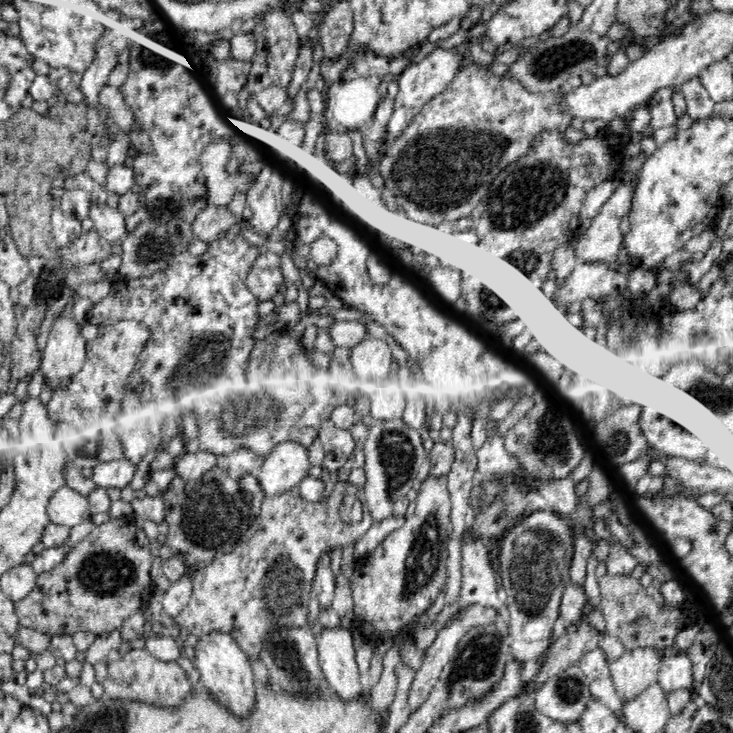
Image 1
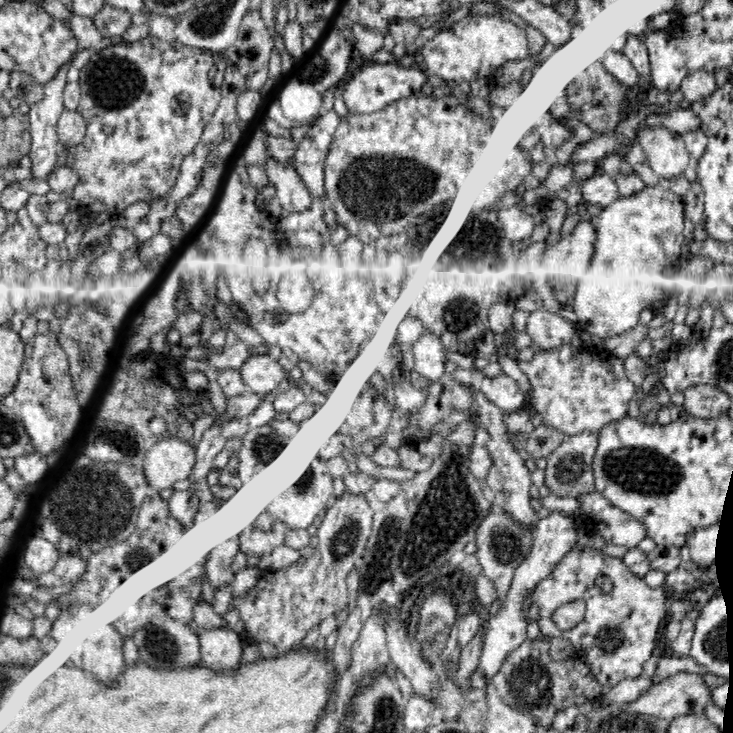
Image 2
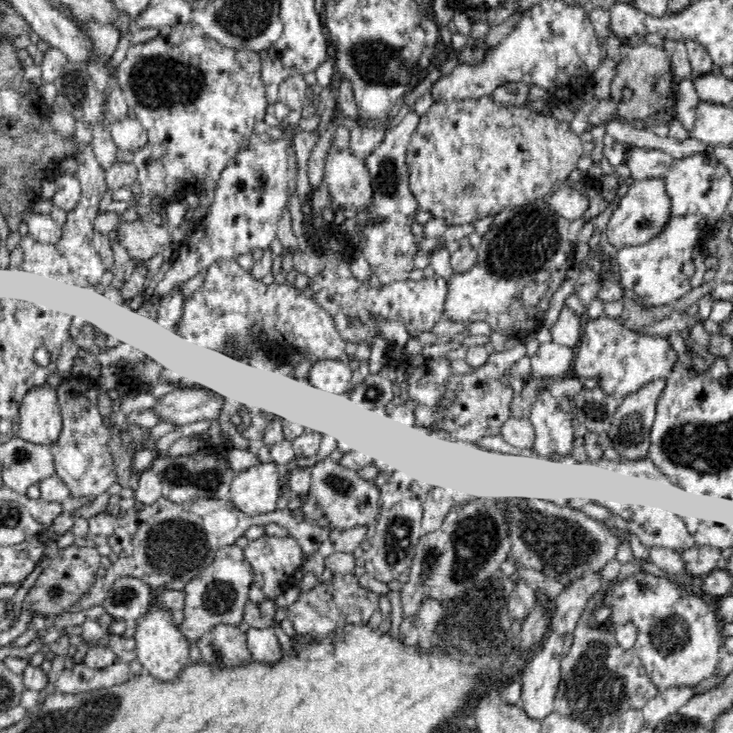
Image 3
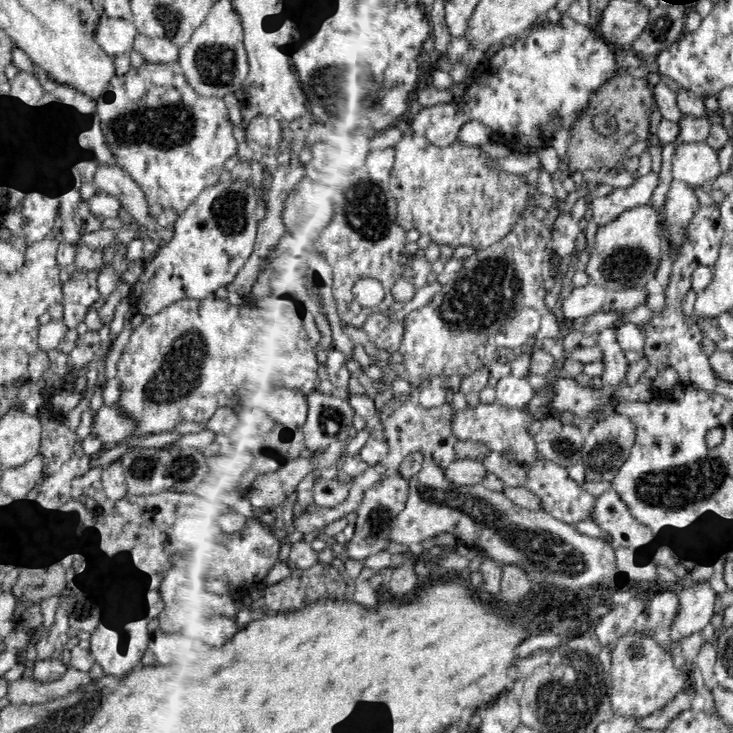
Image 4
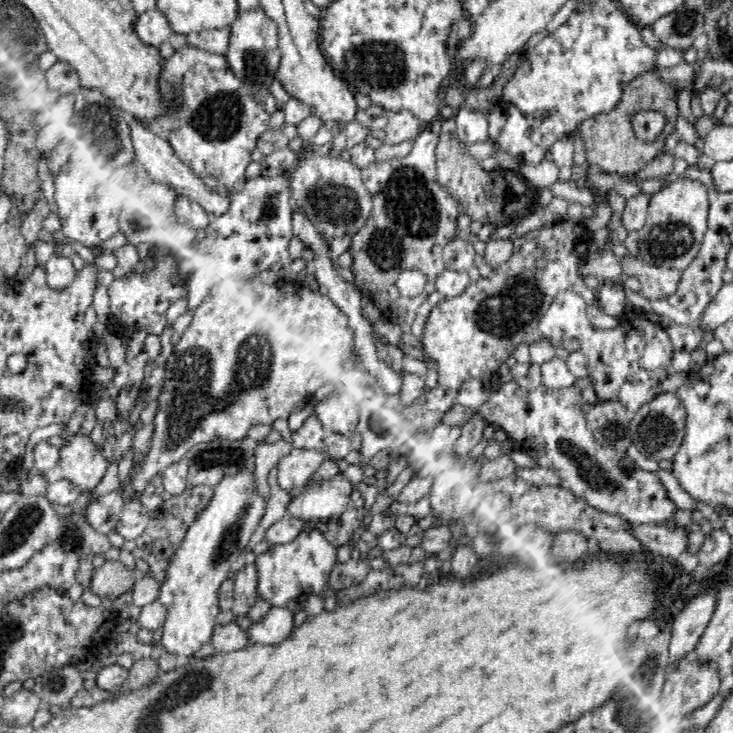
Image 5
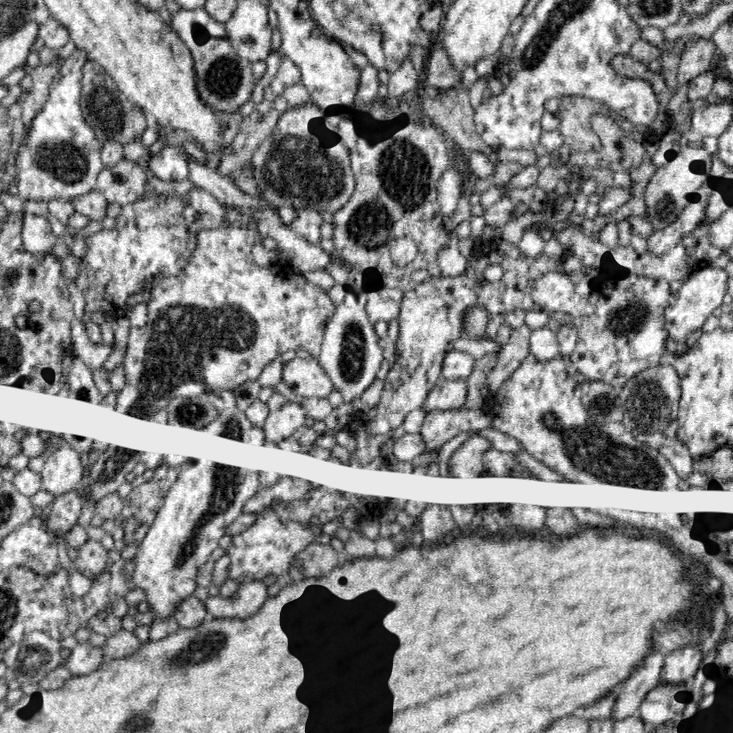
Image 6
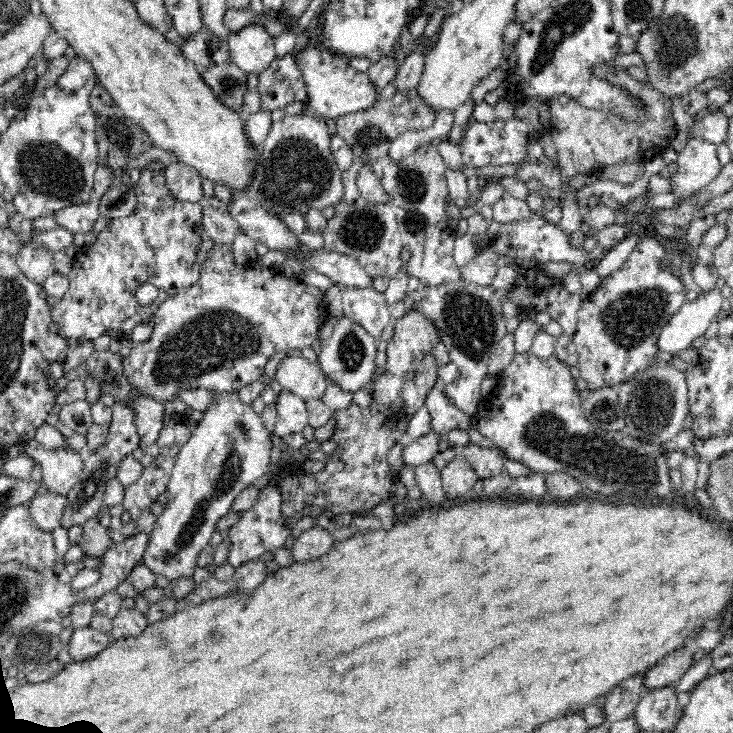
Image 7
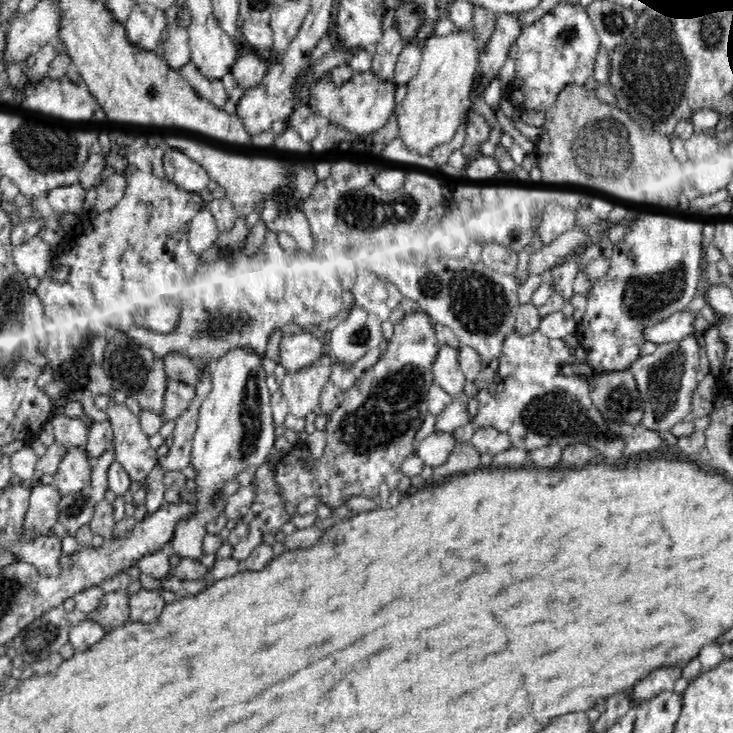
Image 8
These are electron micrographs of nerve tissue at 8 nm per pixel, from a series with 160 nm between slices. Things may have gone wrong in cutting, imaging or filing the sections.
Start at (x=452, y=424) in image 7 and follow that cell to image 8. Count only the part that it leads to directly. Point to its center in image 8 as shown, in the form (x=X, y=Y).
(x=447, y=372)

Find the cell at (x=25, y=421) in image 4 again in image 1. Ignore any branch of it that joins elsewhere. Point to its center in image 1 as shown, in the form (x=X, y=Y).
(x=63, y=358)

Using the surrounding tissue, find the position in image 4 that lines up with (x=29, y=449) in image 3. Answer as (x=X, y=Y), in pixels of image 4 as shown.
(x=0, y=448)

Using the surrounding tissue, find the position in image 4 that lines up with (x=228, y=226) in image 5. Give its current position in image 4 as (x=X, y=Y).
(x=188, y=235)

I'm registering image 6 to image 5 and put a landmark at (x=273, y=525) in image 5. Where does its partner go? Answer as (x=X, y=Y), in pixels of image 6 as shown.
(x=247, y=511)

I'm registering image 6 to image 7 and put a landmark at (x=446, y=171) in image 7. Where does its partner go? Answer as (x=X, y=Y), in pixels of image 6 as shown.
(x=447, y=160)

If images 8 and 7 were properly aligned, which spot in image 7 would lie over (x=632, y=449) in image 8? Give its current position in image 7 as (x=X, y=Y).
(x=622, y=464)

